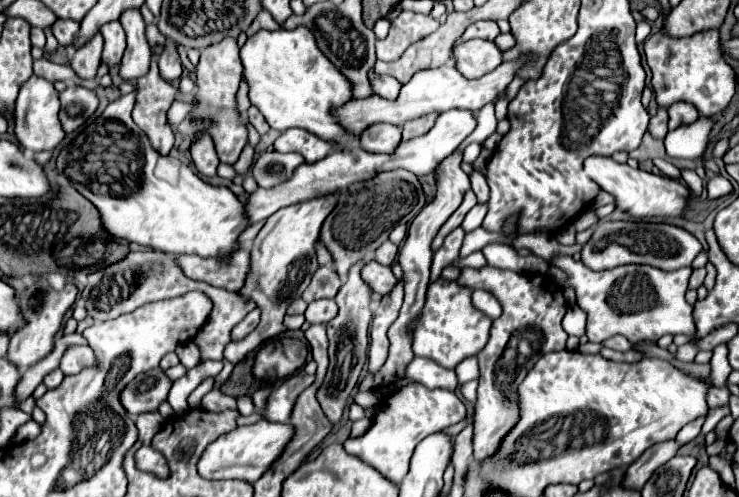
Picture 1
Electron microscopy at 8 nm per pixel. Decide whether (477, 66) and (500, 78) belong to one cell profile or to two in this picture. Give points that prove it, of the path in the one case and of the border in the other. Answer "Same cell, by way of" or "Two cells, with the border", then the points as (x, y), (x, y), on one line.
Two cells, with the border (452, 63), (464, 78), (470, 80), (482, 78), (482, 76), (489, 74), (503, 63)

